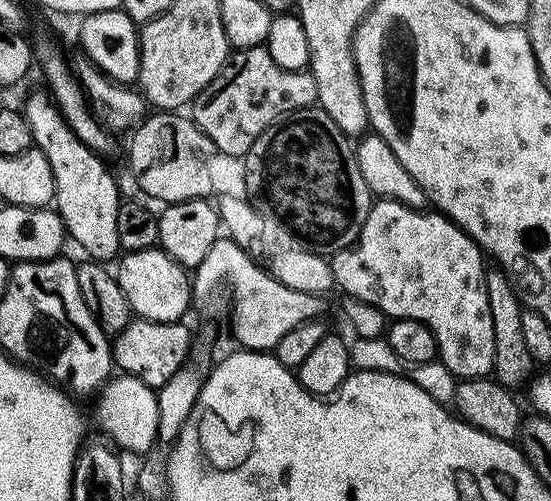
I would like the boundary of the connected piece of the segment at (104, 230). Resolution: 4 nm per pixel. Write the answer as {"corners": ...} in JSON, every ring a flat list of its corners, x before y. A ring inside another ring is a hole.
{"corners":[[46,91,29,93,27,101,21,104,21,111,25,122,29,122,34,147,39,148,45,158,49,158,55,187,53,204,63,220,66,235,70,239,72,236,87,251,86,255,90,259,114,261,121,252,117,242,117,210,121,197,116,173,107,169,103,161,106,159,100,153,89,150,89,146,85,146,85,142,73,134,69,122,65,122]]}

